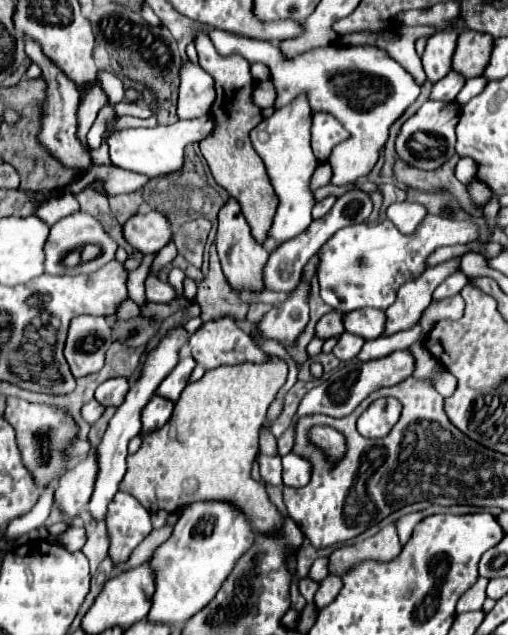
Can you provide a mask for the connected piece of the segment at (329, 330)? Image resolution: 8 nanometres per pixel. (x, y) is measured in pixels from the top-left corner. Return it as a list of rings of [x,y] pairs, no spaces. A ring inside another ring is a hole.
[[[330,311],[330,313],[326,313],[320,321],[318,321],[318,325],[316,325],[316,335],[318,337],[322,337],[322,339],[330,339],[330,337],[334,337],[334,335],[340,335],[342,331],[344,331],[344,321],[342,321],[342,317],[344,317],[344,313],[342,311]]]

